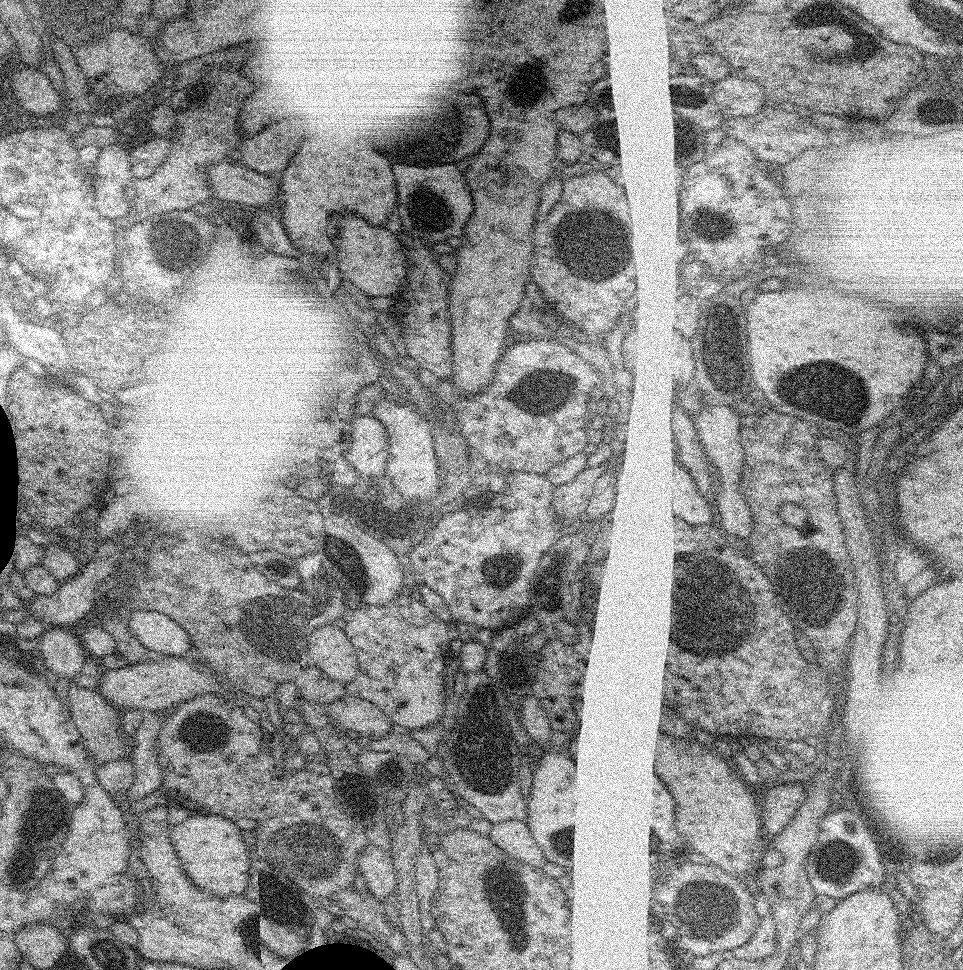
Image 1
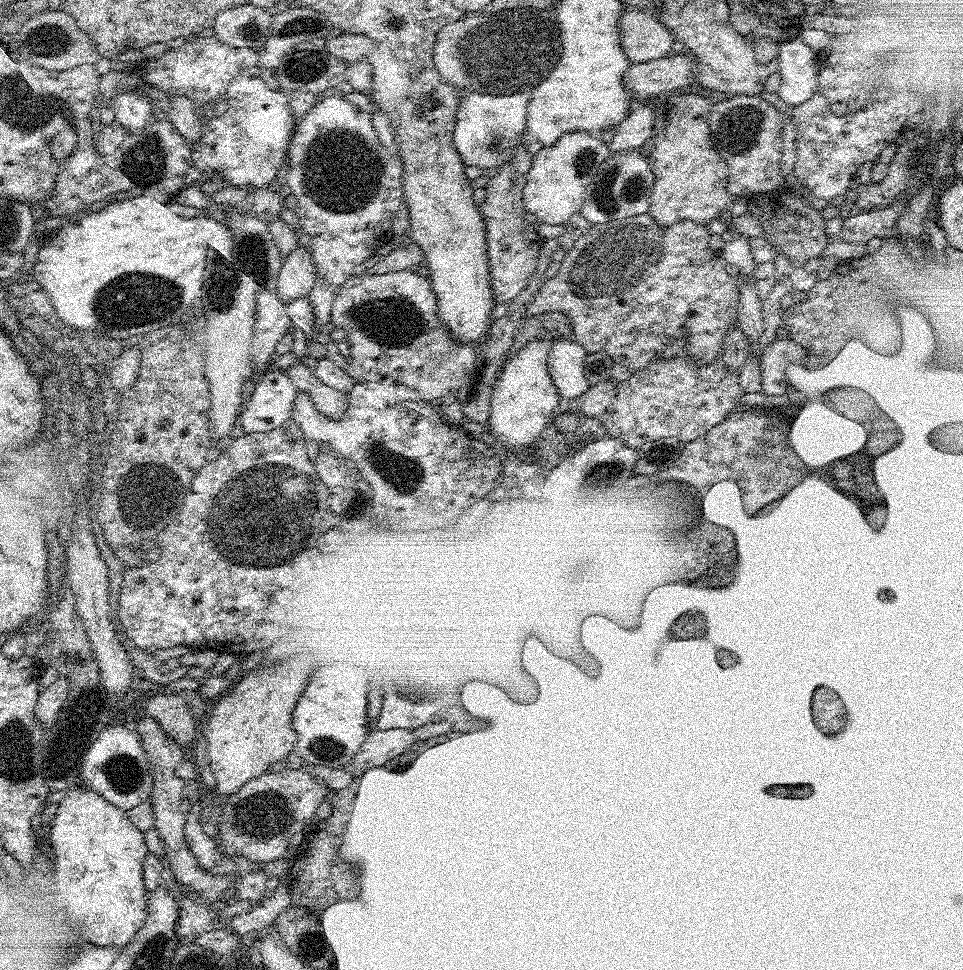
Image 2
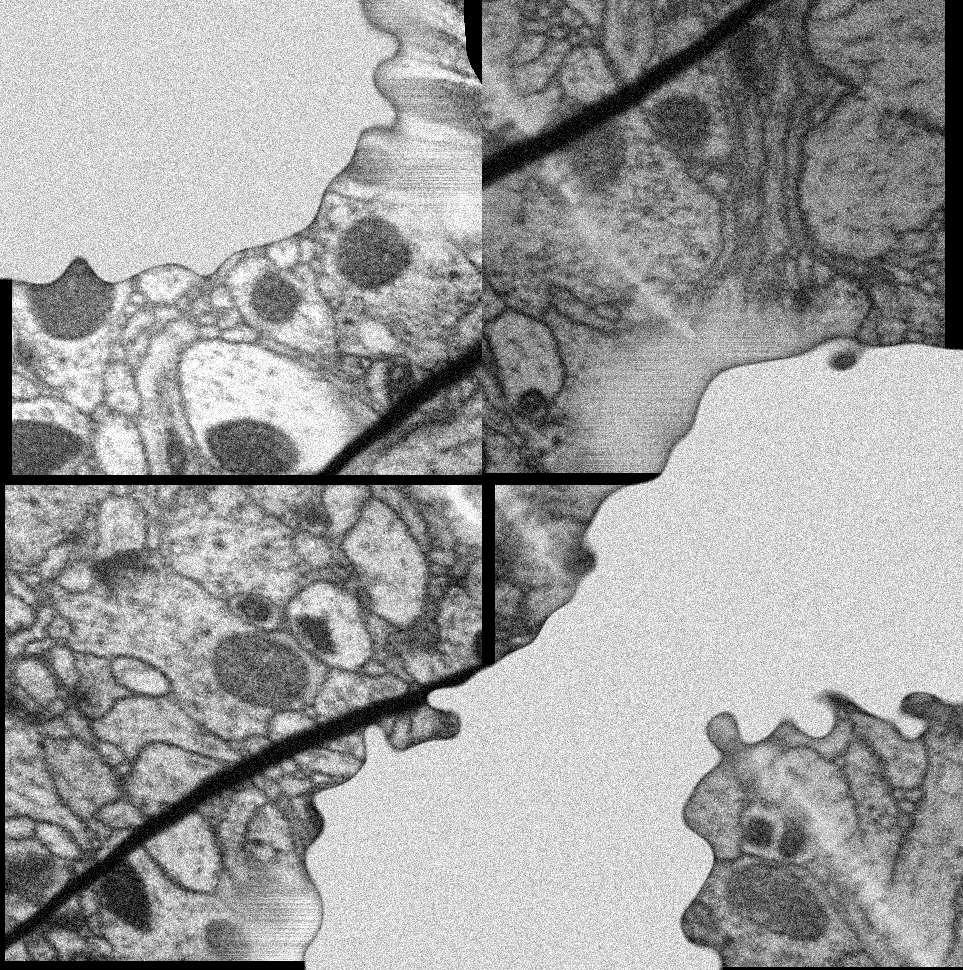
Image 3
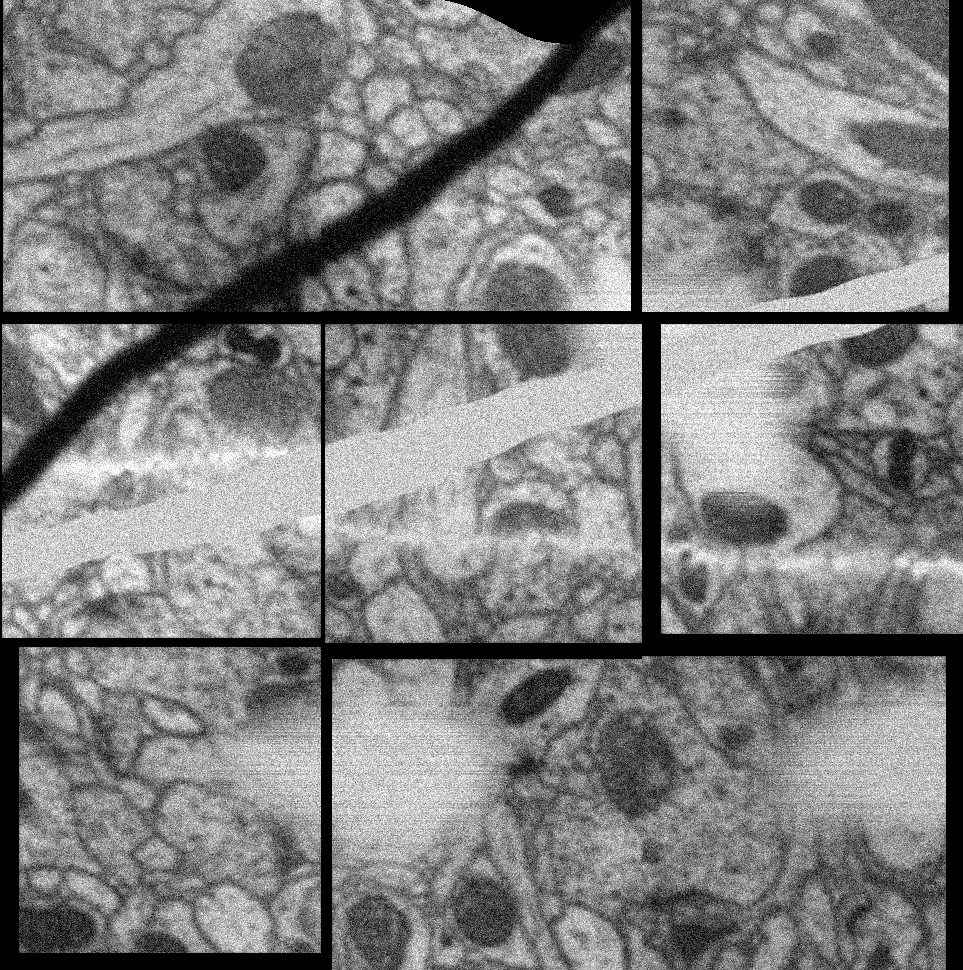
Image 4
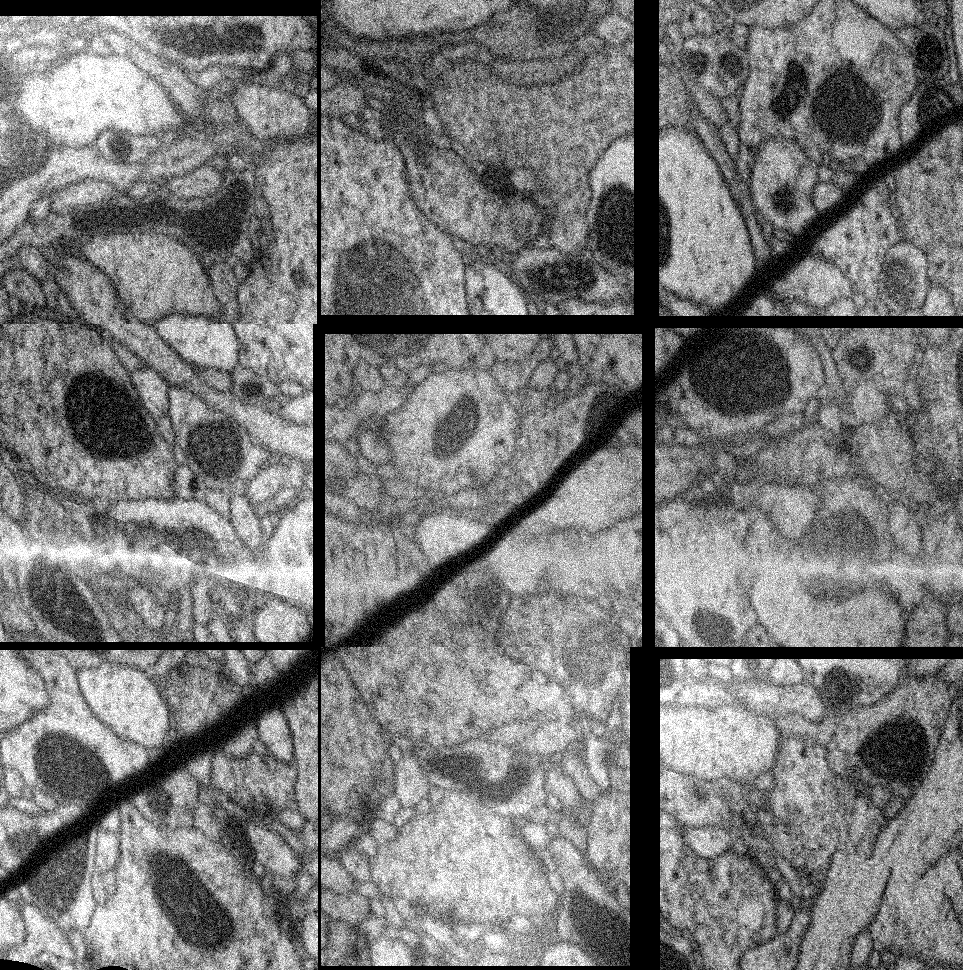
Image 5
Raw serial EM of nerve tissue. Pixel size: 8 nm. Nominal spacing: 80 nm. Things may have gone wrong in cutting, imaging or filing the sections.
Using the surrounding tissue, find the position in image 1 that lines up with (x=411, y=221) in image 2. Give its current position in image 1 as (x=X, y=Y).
(x=526, y=291)

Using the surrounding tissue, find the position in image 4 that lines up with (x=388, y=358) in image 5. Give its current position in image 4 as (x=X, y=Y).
(x=600, y=761)

